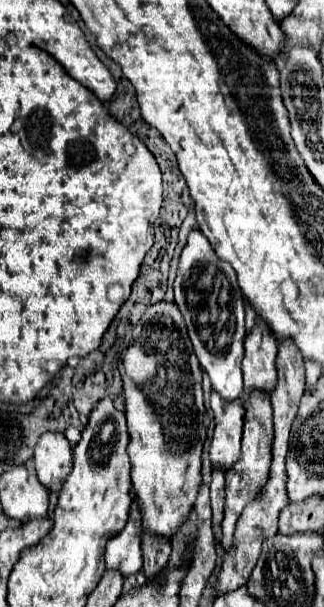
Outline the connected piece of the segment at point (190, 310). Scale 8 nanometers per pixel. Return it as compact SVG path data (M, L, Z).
M194 229L188 235L188 243L180 253L180 261L178 261L178 275L174 281L174 293L176 293L176 305L186 321L188 327L188 335L190 341L194 345L196 357L202 365L202 369L210 375L212 381L212 389L218 391L222 395L222 399L232 401L236 397L242 395L242 357L244 357L244 339L246 339L246 329L244 329L244 297L242 291L238 287L236 281L236 273L232 269L230 263L224 263L222 259L218 259L218 255L214 253L212 245L208 243L208 239L204 237L204 233L200 229Z

